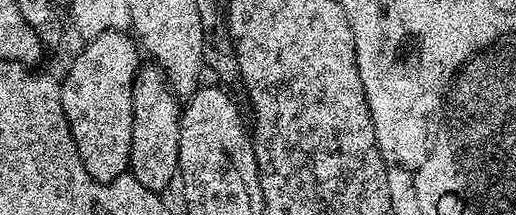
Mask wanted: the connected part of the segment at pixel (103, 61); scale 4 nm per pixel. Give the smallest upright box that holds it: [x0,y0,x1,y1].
[60,31,142,183]

